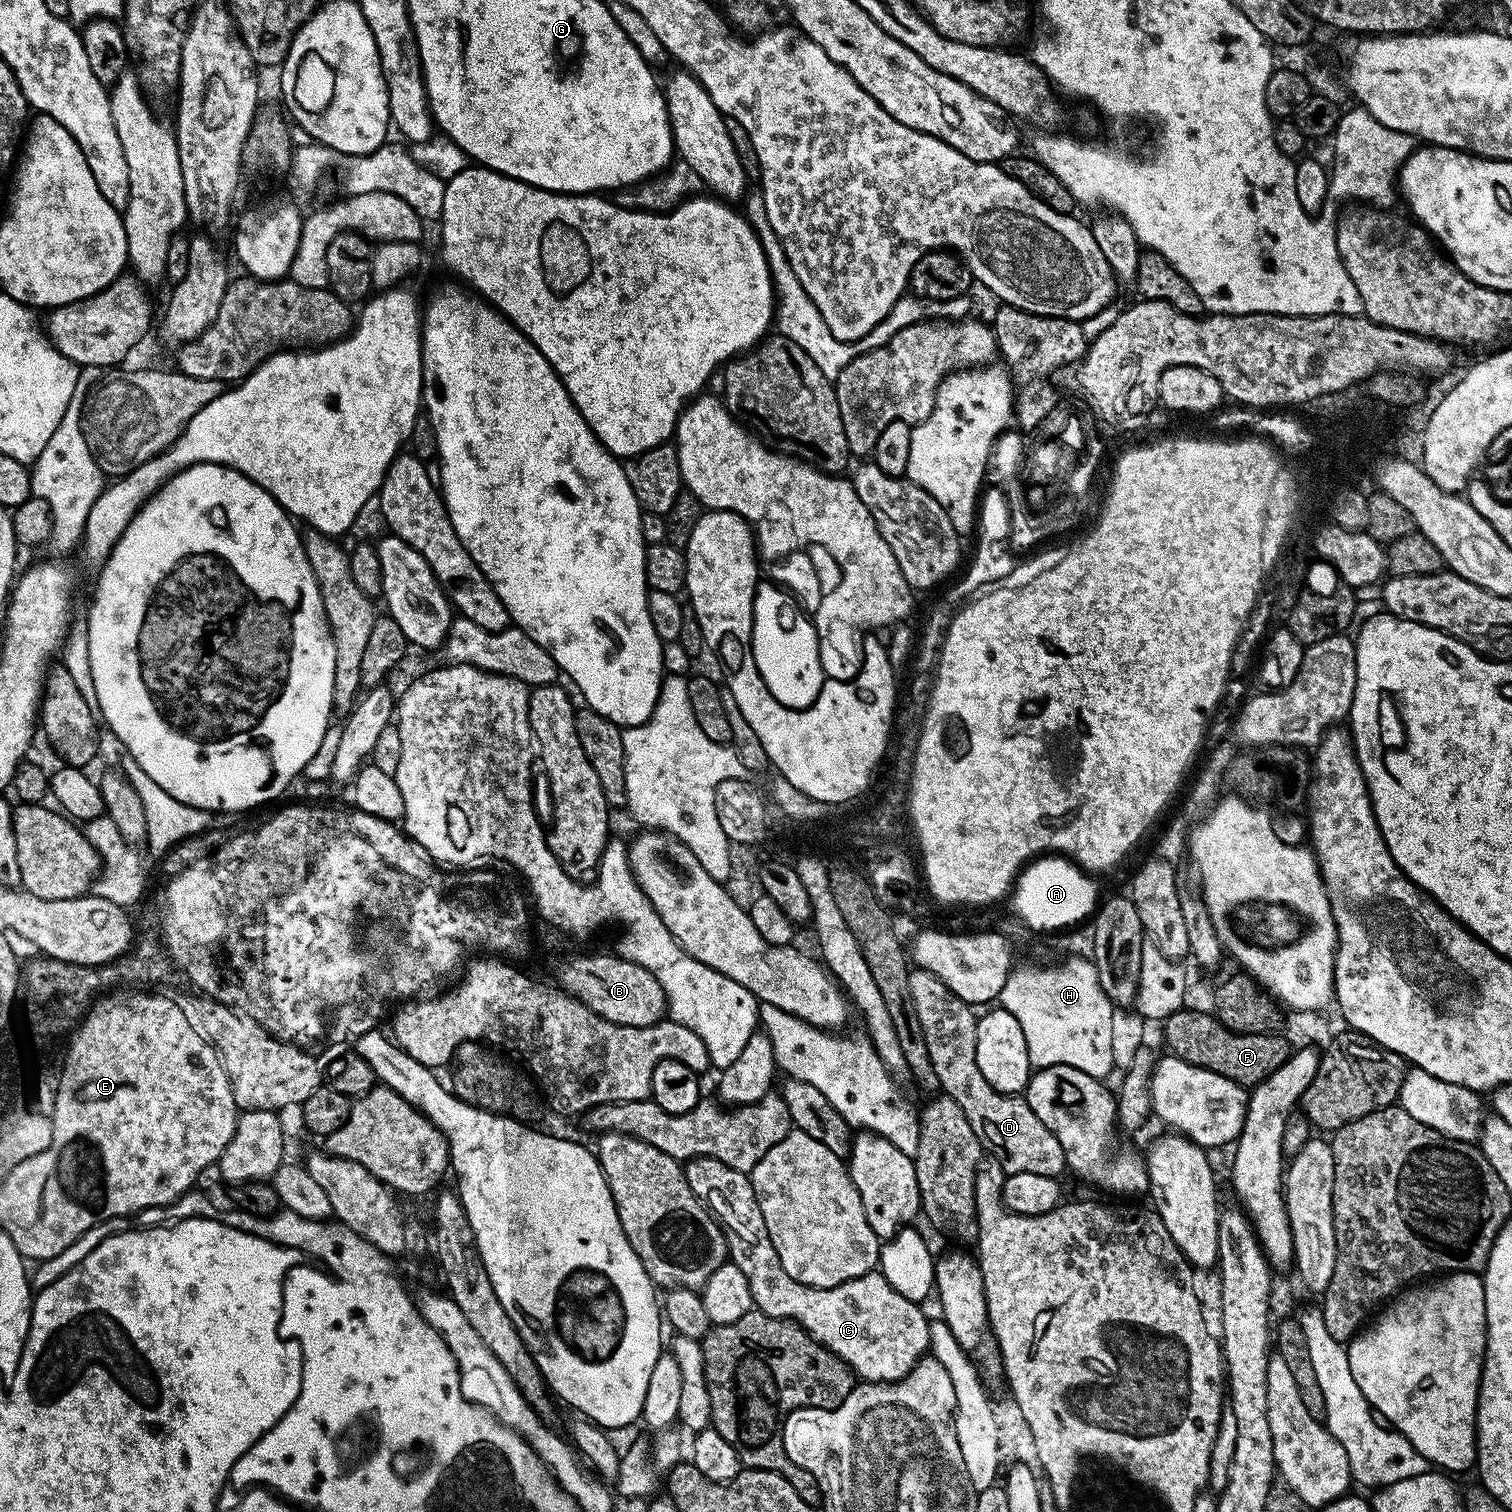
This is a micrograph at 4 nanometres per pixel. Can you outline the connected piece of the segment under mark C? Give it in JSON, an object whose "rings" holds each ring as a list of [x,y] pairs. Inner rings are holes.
{"rings":[[[698,1156],[684,1164],[684,1173],[690,1182],[690,1190],[699,1200],[704,1201],[709,1212],[730,1233],[728,1250],[731,1263],[746,1274],[746,1282],[750,1282],[752,1303],[759,1311],[777,1316],[783,1320],[794,1320],[816,1339],[823,1348],[829,1348],[838,1358],[842,1358],[848,1367],[861,1381],[874,1384],[893,1384],[910,1374],[912,1367],[929,1351],[928,1320],[917,1301],[902,1298],[886,1282],[880,1271],[868,1272],[857,1280],[847,1280],[833,1288],[811,1288],[786,1274],[782,1270],[782,1262],[778,1262],[778,1254],[774,1250],[774,1242],[770,1242],[770,1234],[766,1234],[766,1221],[762,1219],[762,1210],[758,1210],[758,1198],[754,1194],[754,1186],[749,1173],[739,1172],[726,1162],[718,1162],[709,1156]]]}

